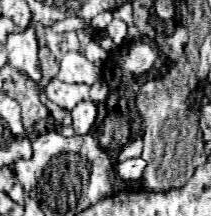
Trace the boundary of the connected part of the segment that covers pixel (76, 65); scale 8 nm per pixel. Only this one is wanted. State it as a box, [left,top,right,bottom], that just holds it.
[57,53,99,85]

